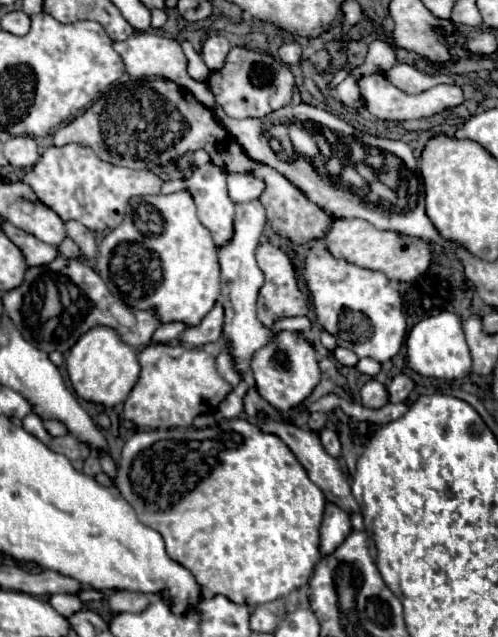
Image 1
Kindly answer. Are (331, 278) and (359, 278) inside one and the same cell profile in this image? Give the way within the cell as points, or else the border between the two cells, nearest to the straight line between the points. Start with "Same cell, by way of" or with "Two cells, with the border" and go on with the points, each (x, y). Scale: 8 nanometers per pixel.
Same cell, by way of (345, 268)

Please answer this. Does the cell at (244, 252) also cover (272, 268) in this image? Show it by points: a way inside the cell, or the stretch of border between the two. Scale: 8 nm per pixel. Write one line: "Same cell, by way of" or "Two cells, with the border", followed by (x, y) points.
Two cells, with the border (263, 239), (256, 249), (257, 264), (264, 274), (264, 284), (259, 290), (256, 303), (256, 315), (257, 320), (263, 326), (270, 328)

